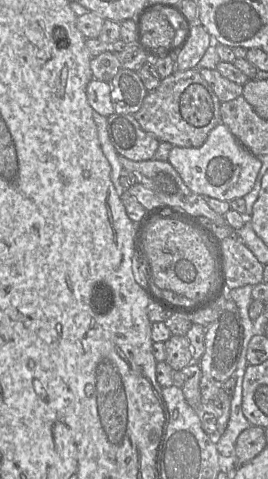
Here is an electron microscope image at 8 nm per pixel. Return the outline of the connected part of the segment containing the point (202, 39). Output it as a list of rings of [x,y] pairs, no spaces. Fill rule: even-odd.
[[[198,22],[190,24],[190,37],[185,47],[177,54],[171,55],[177,71],[196,68],[197,64],[212,44],[212,36]]]

